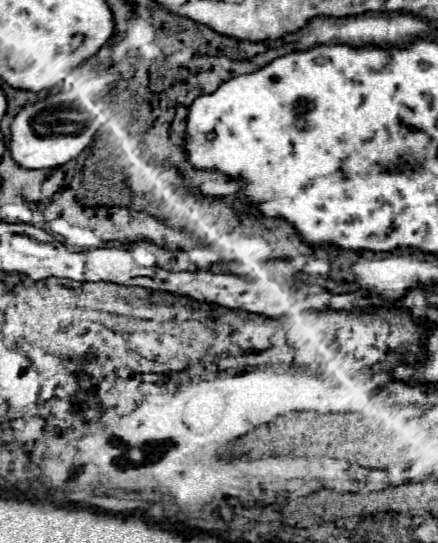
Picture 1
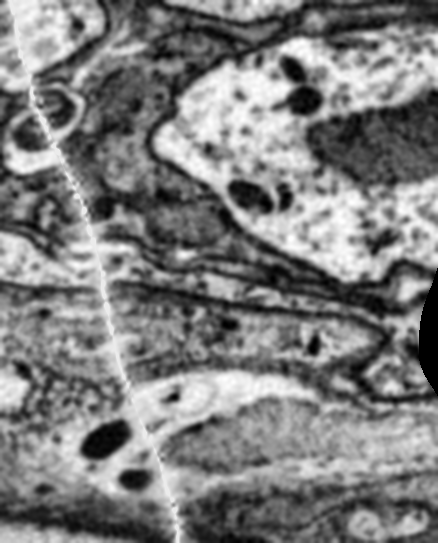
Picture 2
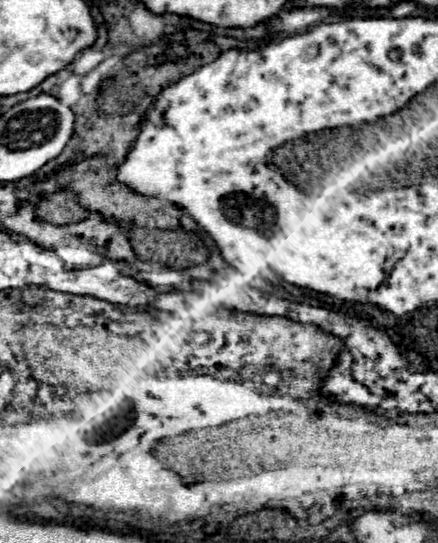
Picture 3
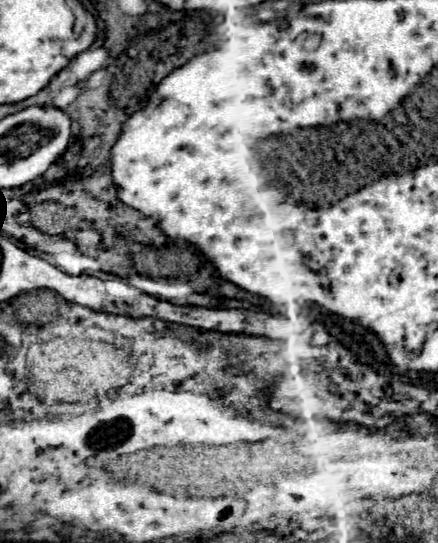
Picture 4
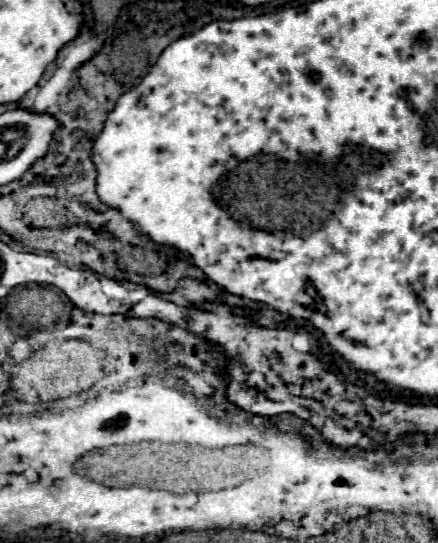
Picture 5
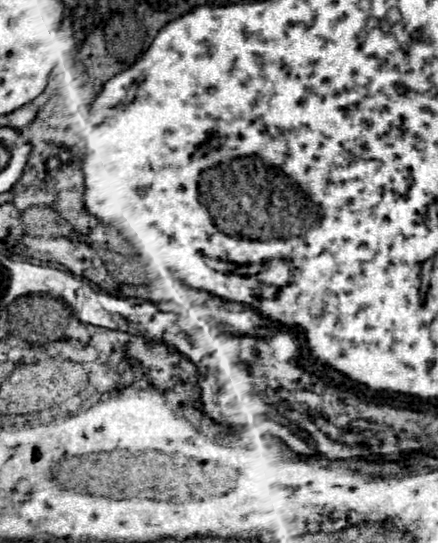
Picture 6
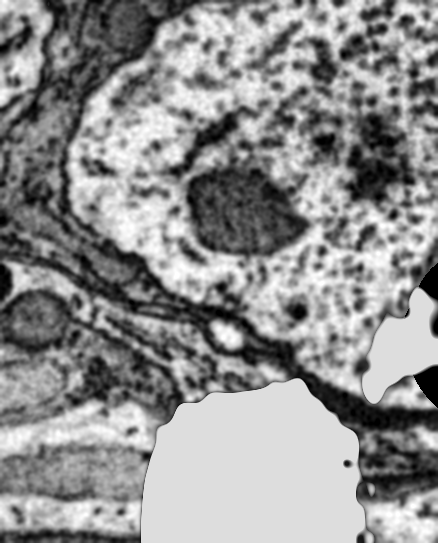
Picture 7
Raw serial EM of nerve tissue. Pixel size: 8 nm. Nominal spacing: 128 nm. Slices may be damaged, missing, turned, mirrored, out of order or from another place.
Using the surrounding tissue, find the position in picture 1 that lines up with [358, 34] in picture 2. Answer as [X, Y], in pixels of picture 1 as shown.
[355, 37]

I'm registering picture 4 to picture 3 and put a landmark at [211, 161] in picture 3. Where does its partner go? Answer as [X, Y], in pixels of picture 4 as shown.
[220, 163]

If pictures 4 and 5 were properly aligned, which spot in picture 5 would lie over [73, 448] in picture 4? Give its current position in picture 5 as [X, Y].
[72, 440]

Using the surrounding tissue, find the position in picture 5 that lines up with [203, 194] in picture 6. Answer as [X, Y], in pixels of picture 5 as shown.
[205, 199]

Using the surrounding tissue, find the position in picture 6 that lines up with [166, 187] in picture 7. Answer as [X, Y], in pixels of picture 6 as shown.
[164, 182]

